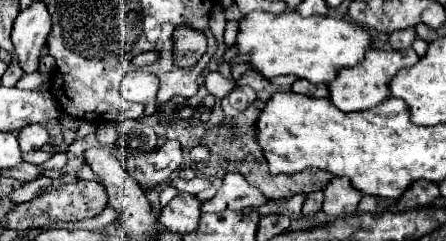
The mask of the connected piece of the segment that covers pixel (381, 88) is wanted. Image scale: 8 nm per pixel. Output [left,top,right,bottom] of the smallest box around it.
[328,48,420,112]

